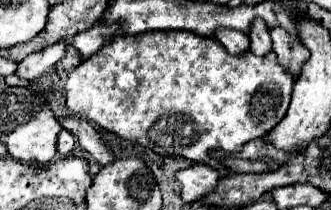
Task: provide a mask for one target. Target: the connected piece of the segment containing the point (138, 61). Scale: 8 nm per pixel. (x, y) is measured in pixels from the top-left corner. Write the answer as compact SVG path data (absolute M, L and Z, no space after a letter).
M170 30L140 34L136 38L126 34L116 36L116 40L106 44L104 50L98 50L96 56L90 56L72 70L66 80L66 104L76 116L92 120L124 140L138 142L158 154L206 162L206 152L210 148L220 148L232 154L240 152L246 142L266 136L284 118L292 86L294 78L276 62L274 52L264 58L258 58L252 52L232 56L214 38Z

